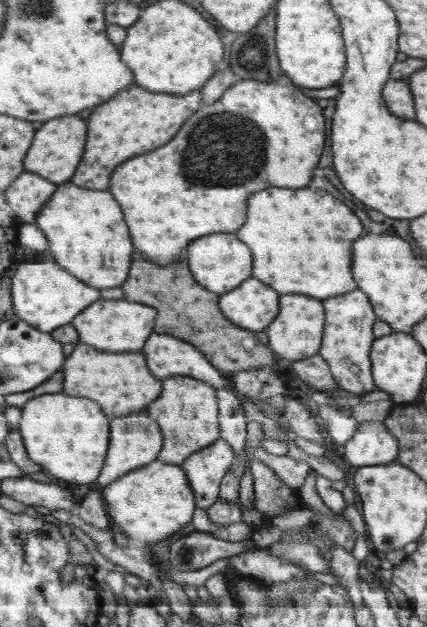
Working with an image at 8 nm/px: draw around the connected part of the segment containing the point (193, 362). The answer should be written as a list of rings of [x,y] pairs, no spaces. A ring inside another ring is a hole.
[[[151,336],[147,342],[147,358],[151,360],[151,372],[159,378],[169,378],[173,374],[195,377],[214,385],[216,390],[227,389],[229,380],[219,376],[215,365],[206,359],[206,355],[187,341],[173,336]]]

